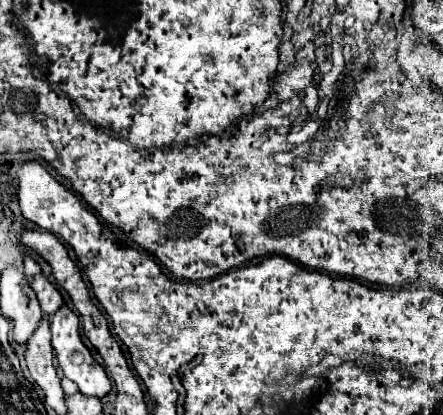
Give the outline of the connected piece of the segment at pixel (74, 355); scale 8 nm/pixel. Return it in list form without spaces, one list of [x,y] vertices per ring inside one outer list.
[[[66,305],[60,307],[60,311],[56,311],[50,319],[50,331],[52,331],[52,347],[56,351],[56,359],[58,359],[58,365],[62,367],[64,375],[74,381],[80,389],[82,395],[86,397],[98,397],[102,399],[104,395],[110,393],[112,385],[110,385],[110,379],[106,375],[106,371],[94,361],[92,353],[88,351],[88,347],[82,343],[80,339],[80,327],[78,327],[78,317],[72,309],[68,309]]]

